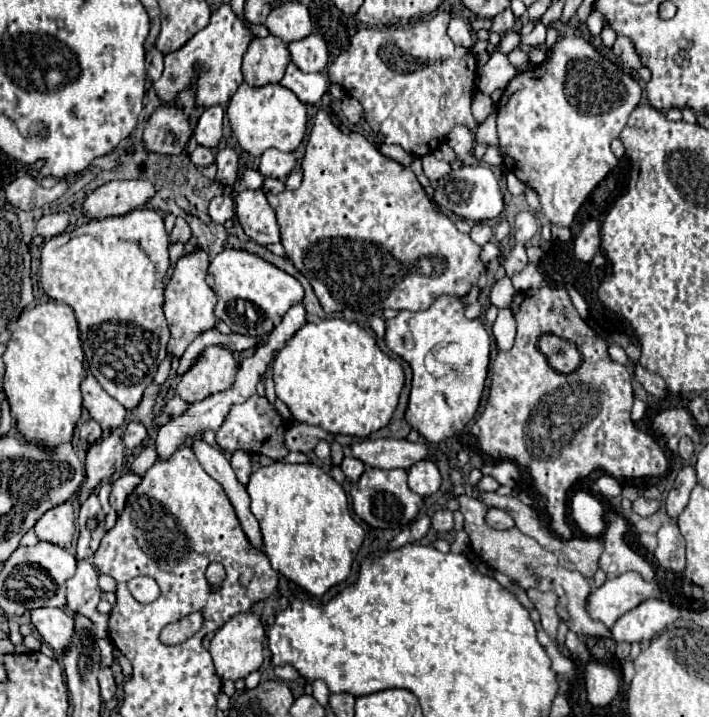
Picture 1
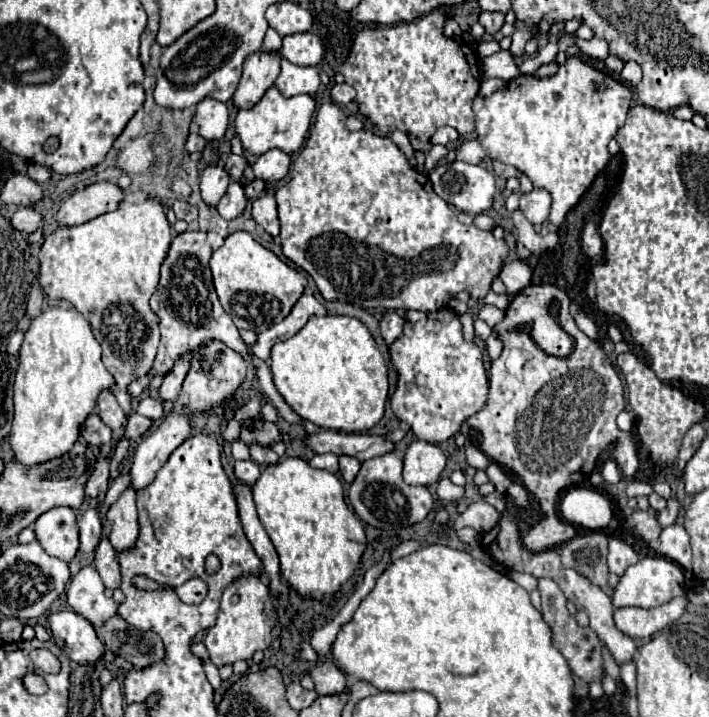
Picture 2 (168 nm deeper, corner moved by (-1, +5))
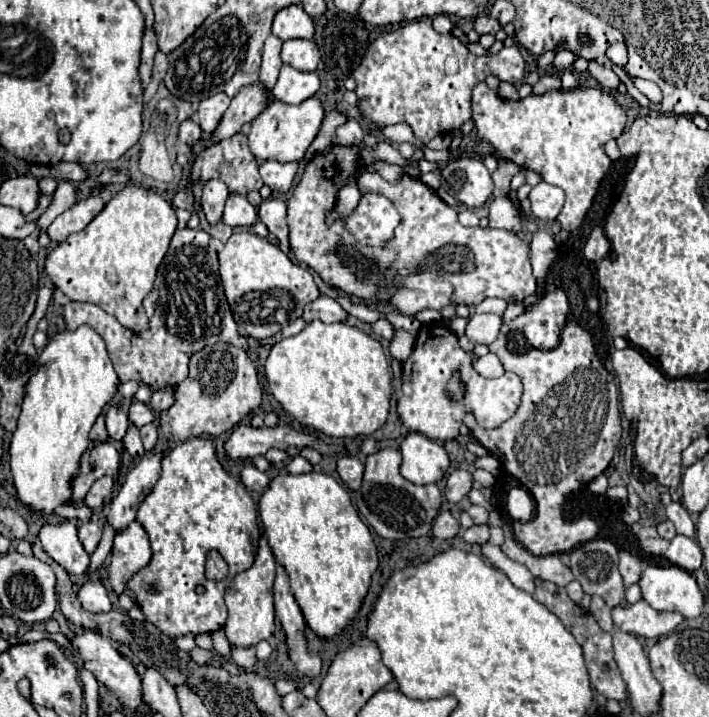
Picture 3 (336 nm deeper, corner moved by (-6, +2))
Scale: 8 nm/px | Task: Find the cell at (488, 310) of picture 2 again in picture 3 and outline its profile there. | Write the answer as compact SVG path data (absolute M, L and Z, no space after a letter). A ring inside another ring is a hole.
M485 313L485 315L473 315L467 323L467 329L465 329L465 335L471 339L471 343L479 345L479 343L485 343L485 345L491 345L495 341L495 337L499 335L499 329L501 329L501 323L503 323L503 317L501 315L495 315L495 313Z

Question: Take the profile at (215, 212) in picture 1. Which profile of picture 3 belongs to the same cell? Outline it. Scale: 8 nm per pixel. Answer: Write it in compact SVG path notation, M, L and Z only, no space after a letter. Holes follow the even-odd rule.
M231 193L223 211L223 221L231 227L249 227L257 219L257 209L247 201L245 195Z

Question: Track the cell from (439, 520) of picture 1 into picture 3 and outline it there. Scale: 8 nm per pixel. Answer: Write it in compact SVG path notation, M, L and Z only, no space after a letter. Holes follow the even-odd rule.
M441 511L433 521L433 535L437 539L451 539L457 533L459 533L459 521L449 511Z

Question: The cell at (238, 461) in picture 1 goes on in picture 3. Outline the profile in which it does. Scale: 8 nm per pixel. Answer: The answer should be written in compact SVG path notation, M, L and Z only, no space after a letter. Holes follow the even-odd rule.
M245 465L241 471L241 481L249 491L261 493L263 489L267 489L269 485L269 477L265 473L261 473L255 465Z

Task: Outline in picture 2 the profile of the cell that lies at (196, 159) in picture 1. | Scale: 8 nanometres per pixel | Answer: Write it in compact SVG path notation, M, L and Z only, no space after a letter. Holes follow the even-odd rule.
M188 134L188 138L186 138L188 152L202 152L204 146L206 146L206 140L200 134Z

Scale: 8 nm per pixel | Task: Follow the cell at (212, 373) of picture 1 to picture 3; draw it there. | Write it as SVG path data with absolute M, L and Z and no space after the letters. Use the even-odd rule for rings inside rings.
M211 345L191 355L189 377L177 385L173 407L161 413L161 431L173 441L187 441L201 435L215 437L235 427L259 405L261 387L249 355L233 345Z

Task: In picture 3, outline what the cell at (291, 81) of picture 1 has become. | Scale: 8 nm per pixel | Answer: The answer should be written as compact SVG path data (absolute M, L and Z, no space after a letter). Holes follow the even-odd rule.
M283 65L279 79L271 91L275 99L281 99L289 105L299 105L319 91L319 77L315 73L303 73L291 65Z

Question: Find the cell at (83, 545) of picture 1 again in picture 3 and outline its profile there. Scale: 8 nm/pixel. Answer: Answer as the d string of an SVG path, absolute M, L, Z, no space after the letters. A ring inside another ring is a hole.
M87 521L79 525L79 539L85 547L85 551L91 555L97 549L97 543L101 539L101 527L95 521Z

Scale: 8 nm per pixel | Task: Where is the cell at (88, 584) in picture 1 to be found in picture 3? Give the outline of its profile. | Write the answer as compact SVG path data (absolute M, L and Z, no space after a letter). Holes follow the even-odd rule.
M97 579L85 581L77 593L77 599L83 605L83 609L91 611L91 613L107 613L113 607L109 601L109 593L107 593L105 585Z

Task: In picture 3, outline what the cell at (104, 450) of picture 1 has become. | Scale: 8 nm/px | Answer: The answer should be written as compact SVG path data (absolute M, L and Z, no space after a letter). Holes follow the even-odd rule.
M101 477L93 483L93 487L89 489L87 497L85 497L85 503L87 507L91 509L97 509L97 507L103 507L103 503L111 497L113 493L113 479L111 477Z

